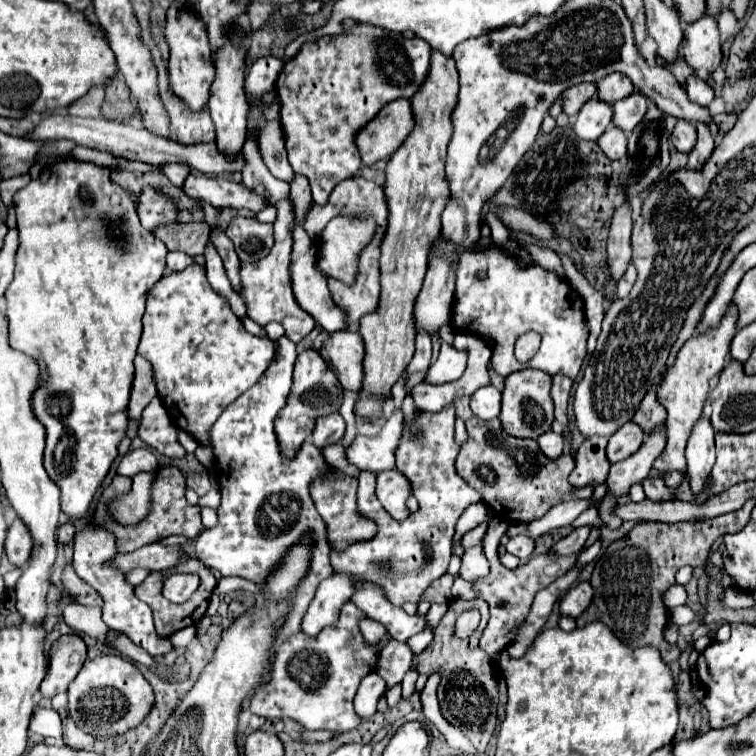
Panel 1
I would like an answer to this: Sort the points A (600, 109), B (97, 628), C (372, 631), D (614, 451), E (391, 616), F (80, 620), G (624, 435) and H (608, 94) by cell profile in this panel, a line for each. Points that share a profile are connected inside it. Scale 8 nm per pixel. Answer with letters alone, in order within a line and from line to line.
A
B F
C
D G
E
H

